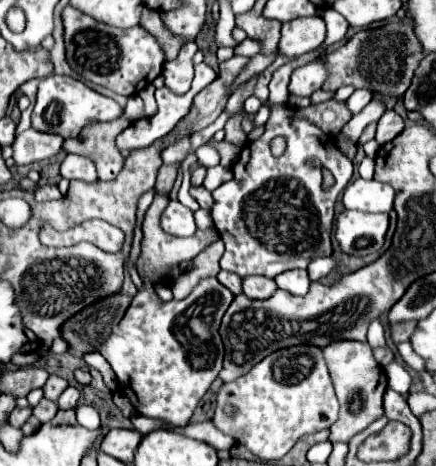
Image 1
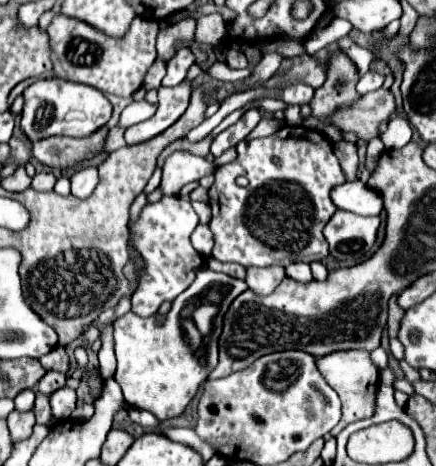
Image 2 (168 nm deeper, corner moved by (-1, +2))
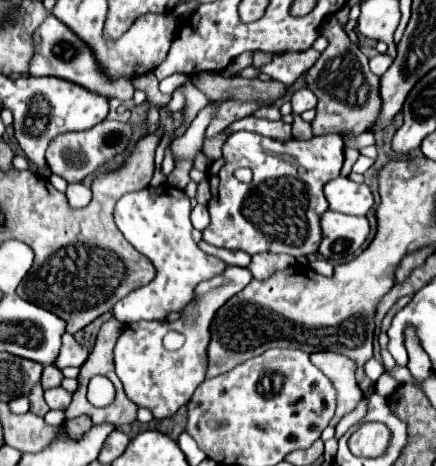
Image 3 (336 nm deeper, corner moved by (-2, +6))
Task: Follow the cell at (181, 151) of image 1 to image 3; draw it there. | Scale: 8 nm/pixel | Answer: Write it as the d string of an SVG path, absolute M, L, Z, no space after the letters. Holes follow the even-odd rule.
M300 88L300 90L296 90L294 94L292 94L292 110L294 112L298 112L300 110L300 114L304 112L304 110L310 110L310 108L316 108L316 96L308 90L308 88Z

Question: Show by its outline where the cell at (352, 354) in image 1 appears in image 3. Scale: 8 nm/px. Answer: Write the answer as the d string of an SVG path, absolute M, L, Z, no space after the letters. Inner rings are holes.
M314 352L310 354L310 360L336 388L336 414L330 420L330 426L336 426L338 420L354 410L356 404L362 400L362 390L354 380L356 364L336 352Z

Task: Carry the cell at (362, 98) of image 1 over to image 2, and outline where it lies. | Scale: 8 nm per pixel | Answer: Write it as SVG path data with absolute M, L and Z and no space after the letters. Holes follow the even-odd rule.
M369 70L369 72L357 82L357 92L363 96L363 94L367 94L367 92L373 92L373 90L381 88L381 84L383 84L383 76Z

